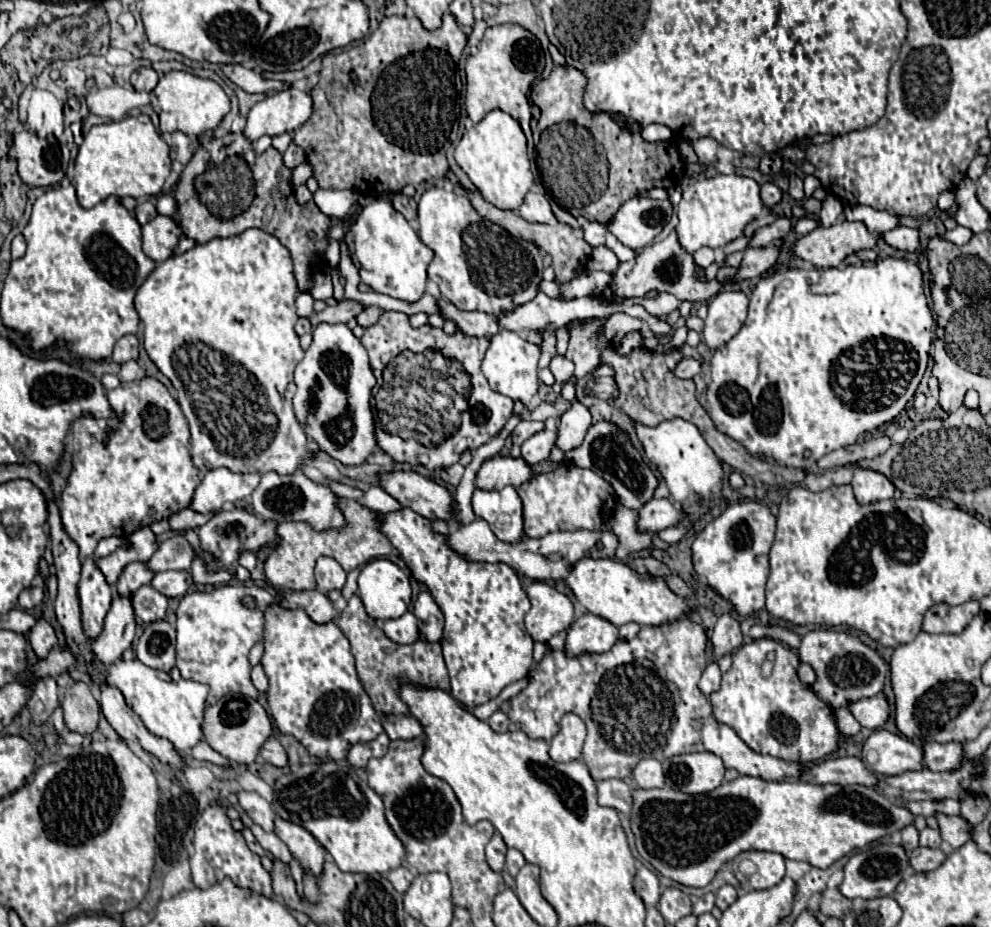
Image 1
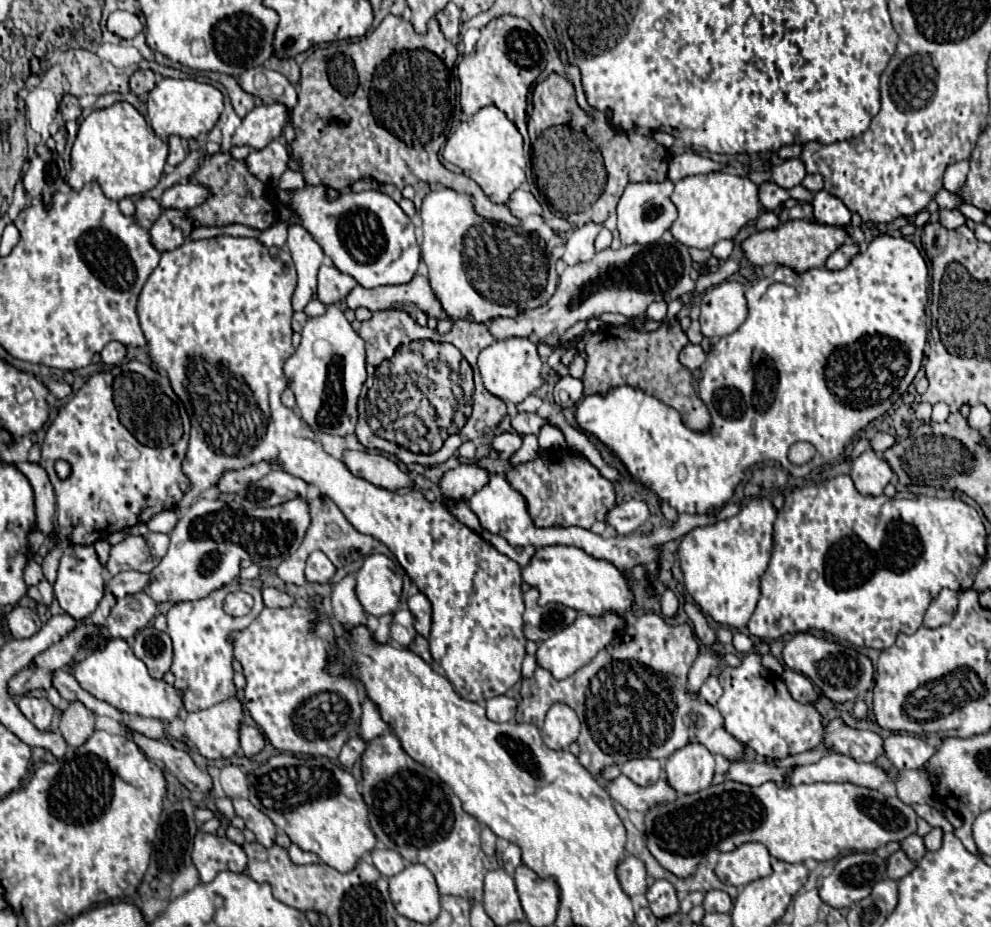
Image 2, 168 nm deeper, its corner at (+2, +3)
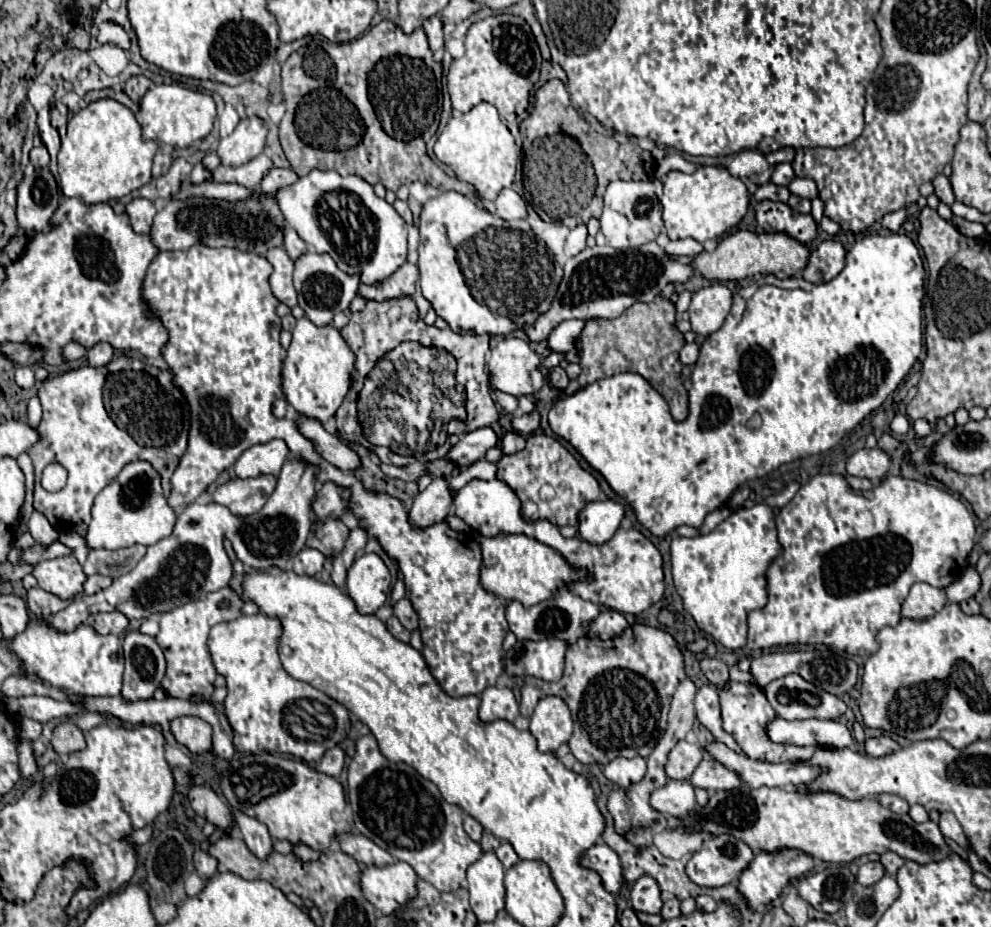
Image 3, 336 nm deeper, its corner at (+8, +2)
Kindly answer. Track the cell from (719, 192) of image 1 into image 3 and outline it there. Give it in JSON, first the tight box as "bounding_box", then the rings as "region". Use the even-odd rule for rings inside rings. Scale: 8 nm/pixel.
{"bounding_box":[662,166,750,244],"region":[[[700,166],[692,174],[670,172],[664,178],[662,194],[662,218],[670,240],[694,238],[700,244],[710,238],[720,238],[738,226],[748,212],[750,196],[740,178],[734,178],[722,166]]]}

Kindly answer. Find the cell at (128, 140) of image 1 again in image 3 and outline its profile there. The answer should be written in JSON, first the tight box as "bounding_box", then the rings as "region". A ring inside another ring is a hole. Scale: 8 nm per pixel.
{"bounding_box":[58,98,158,204],"region":[[[112,98],[90,102],[68,122],[66,140],[58,152],[60,188],[64,196],[80,198],[86,204],[118,200],[150,182],[156,152],[158,142],[142,140],[140,124],[132,110]]]}

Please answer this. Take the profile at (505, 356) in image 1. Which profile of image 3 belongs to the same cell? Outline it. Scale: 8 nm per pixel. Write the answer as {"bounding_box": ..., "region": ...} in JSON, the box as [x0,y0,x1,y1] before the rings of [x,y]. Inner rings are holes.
{"bounding_box":[488,336,542,396],"region":[[[508,336],[502,338],[488,360],[490,384],[512,396],[532,396],[542,388],[540,356],[528,346],[526,340]]]}

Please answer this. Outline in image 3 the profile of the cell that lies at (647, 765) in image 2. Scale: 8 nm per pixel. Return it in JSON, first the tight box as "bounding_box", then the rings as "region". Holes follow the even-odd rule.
{"bounding_box":[604,758,646,788],"region":[[[614,758],[604,766],[604,776],[618,784],[620,788],[626,788],[634,782],[642,780],[642,774],[646,774],[646,762],[644,758]]]}

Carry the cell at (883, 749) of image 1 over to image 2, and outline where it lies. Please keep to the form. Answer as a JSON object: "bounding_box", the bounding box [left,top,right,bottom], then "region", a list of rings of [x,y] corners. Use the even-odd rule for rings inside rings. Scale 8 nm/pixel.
{"bounding_box":[824,719,884,763],"region":[[[834,719],[826,725],[824,735],[826,747],[832,747],[836,753],[848,755],[862,763],[876,763],[878,757],[884,757],[884,739],[874,731],[860,731],[844,725],[840,719]]]}

